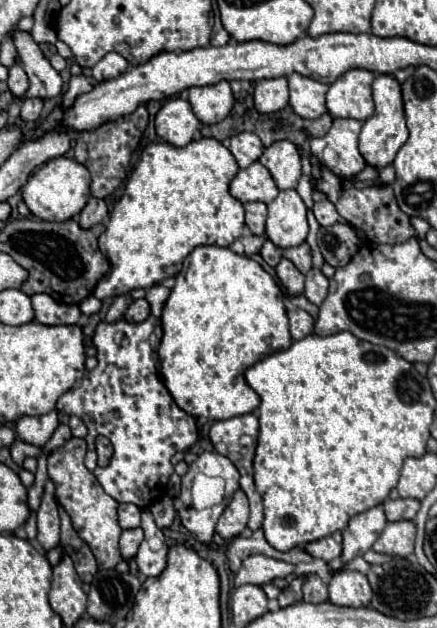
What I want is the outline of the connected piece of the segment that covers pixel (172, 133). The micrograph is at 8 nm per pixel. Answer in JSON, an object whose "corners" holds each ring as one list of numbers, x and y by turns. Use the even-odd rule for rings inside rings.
{"corners":[[181,97,169,99,155,117,157,135,175,147,185,147,193,139,193,133,199,125,201,123,193,115,189,101]]}

